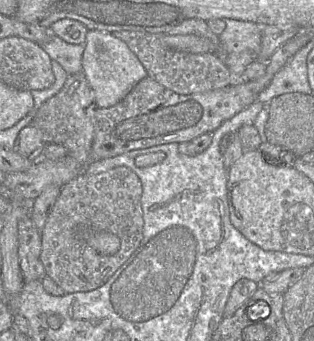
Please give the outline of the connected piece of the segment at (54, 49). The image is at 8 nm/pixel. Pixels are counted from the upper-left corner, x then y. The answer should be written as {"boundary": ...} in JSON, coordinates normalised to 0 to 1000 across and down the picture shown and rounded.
{"boundary":[[[169,94],[162,97],[162,111],[127,135],[156,158],[162,173],[185,182],[220,220],[261,211],[261,170],[271,126],[217,126]]]}

